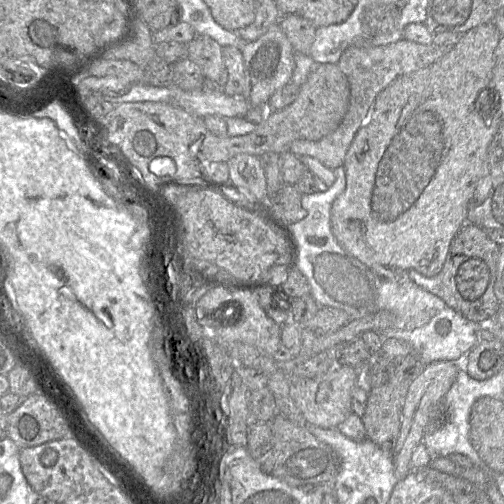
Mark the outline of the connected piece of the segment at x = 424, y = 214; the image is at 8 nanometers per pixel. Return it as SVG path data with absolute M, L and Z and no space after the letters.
M493 22L481 24L463 33L460 41L439 60L425 68L399 77L382 91L372 105L367 121L357 132L343 165L346 173L346 187L331 207L331 229L346 251L379 276L387 279L402 278L407 276L407 272L411 269L427 277L436 276L443 268L452 240L467 222L469 201L475 188L483 177L490 174L488 147L503 121L501 111L498 109L499 103L494 107L494 98L491 98L492 94L498 98L497 91L491 87L491 79L497 63L495 49L501 36Z

